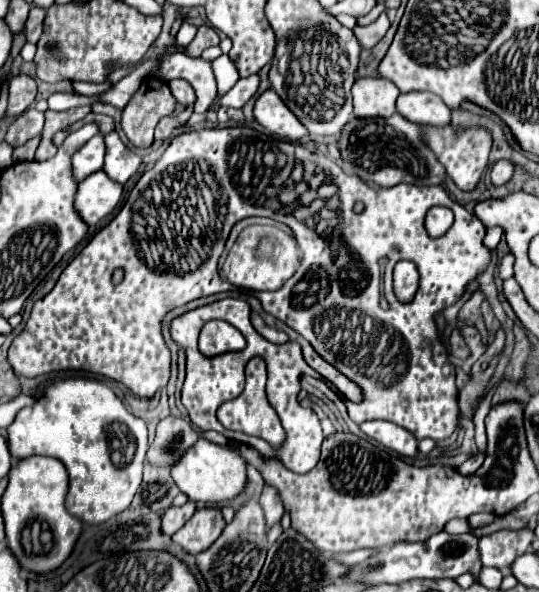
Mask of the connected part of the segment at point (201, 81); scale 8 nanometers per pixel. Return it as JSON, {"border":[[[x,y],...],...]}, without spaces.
{"border":[[[184,53],[168,55],[156,75],[164,81],[170,81],[174,77],[186,79],[196,89],[194,113],[206,113],[216,99],[216,79],[212,73],[212,65],[204,59],[192,59]]]}

